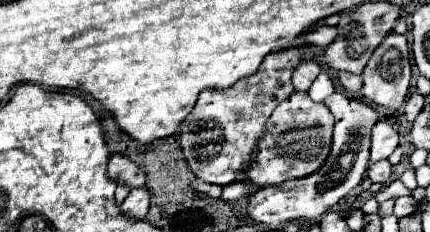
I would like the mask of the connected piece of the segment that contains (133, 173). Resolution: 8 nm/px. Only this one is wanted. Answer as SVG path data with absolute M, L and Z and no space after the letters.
M114 154L110 158L108 176L118 184L128 184L130 188L144 186L144 170L124 154Z

